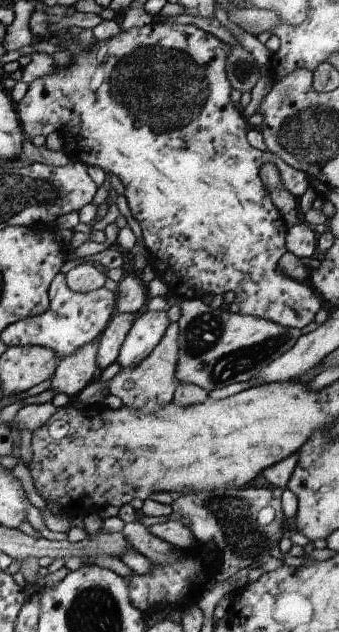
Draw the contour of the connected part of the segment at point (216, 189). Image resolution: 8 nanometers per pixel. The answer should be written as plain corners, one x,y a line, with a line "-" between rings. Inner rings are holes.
153,21
147,25
128,27
122,24
121,31
116,36
108,40
97,40
94,46
83,49
78,44
77,37
69,36
61,43
64,50
68,50
72,59
69,64
64,67
57,67
51,75
47,77
39,77
35,81
29,83
25,97
17,104
20,110
20,119
23,122
27,137
34,138
37,135
47,137
51,133
58,133
59,137
65,143
64,151
73,162
81,162
85,165
93,165
103,169
106,173
117,175
124,186
124,190
120,192
127,200
129,209
133,217
138,220
142,229
143,242
148,251
148,263
155,270
156,277
162,279
169,289
169,294
175,298
202,298
204,295
219,295
219,293
232,292
232,302
227,306
232,313
241,313
241,315
255,315
261,319
269,319
276,322
277,325
286,328
295,327
303,329
307,327
317,311
321,309
321,299
315,295
315,291
305,285
299,283
291,277
287,277
281,269
279,269
279,259
283,257
285,249
285,231
287,225
279,219
281,217
280,210
277,209
273,202
272,195
263,181
262,169
264,165
273,163
281,175
281,181
285,185
285,189
292,195
299,198
309,188
309,178
303,171
289,167
288,162
277,157
277,154
269,153
269,151
259,151
251,147
247,143
247,121
245,117
235,109
235,105
231,103
231,79
227,79
228,74
228,55
231,51
229,44
219,41
215,35
202,30
195,24
173,24
161,23

